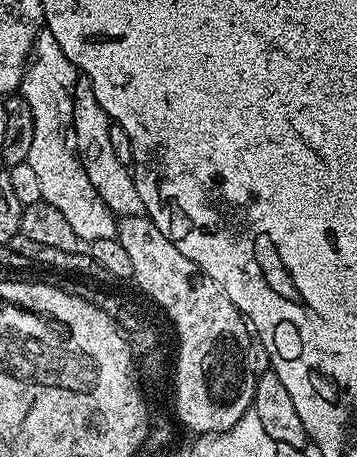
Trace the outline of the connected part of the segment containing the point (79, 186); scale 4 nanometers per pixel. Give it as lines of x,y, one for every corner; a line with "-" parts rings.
43,30
38,35
38,40
34,42
34,54
27,66
26,75
22,78
20,94
28,101
28,109
32,109
32,121
36,121
36,134
32,137
32,149
28,149
26,162
32,165
36,173
36,178
40,181
40,193
42,202
60,209
64,213
68,225
72,225
72,233
83,244
88,245
92,241
100,241
106,236
117,236
118,224
112,221
112,213
108,205
102,203
102,198
94,194
92,181
86,179
84,165
78,156
78,146
76,145
76,133
74,132
74,86
80,73
66,73
68,69
73,69
73,65
66,65
68,57
64,57
64,49
56,45
56,37
52,33

